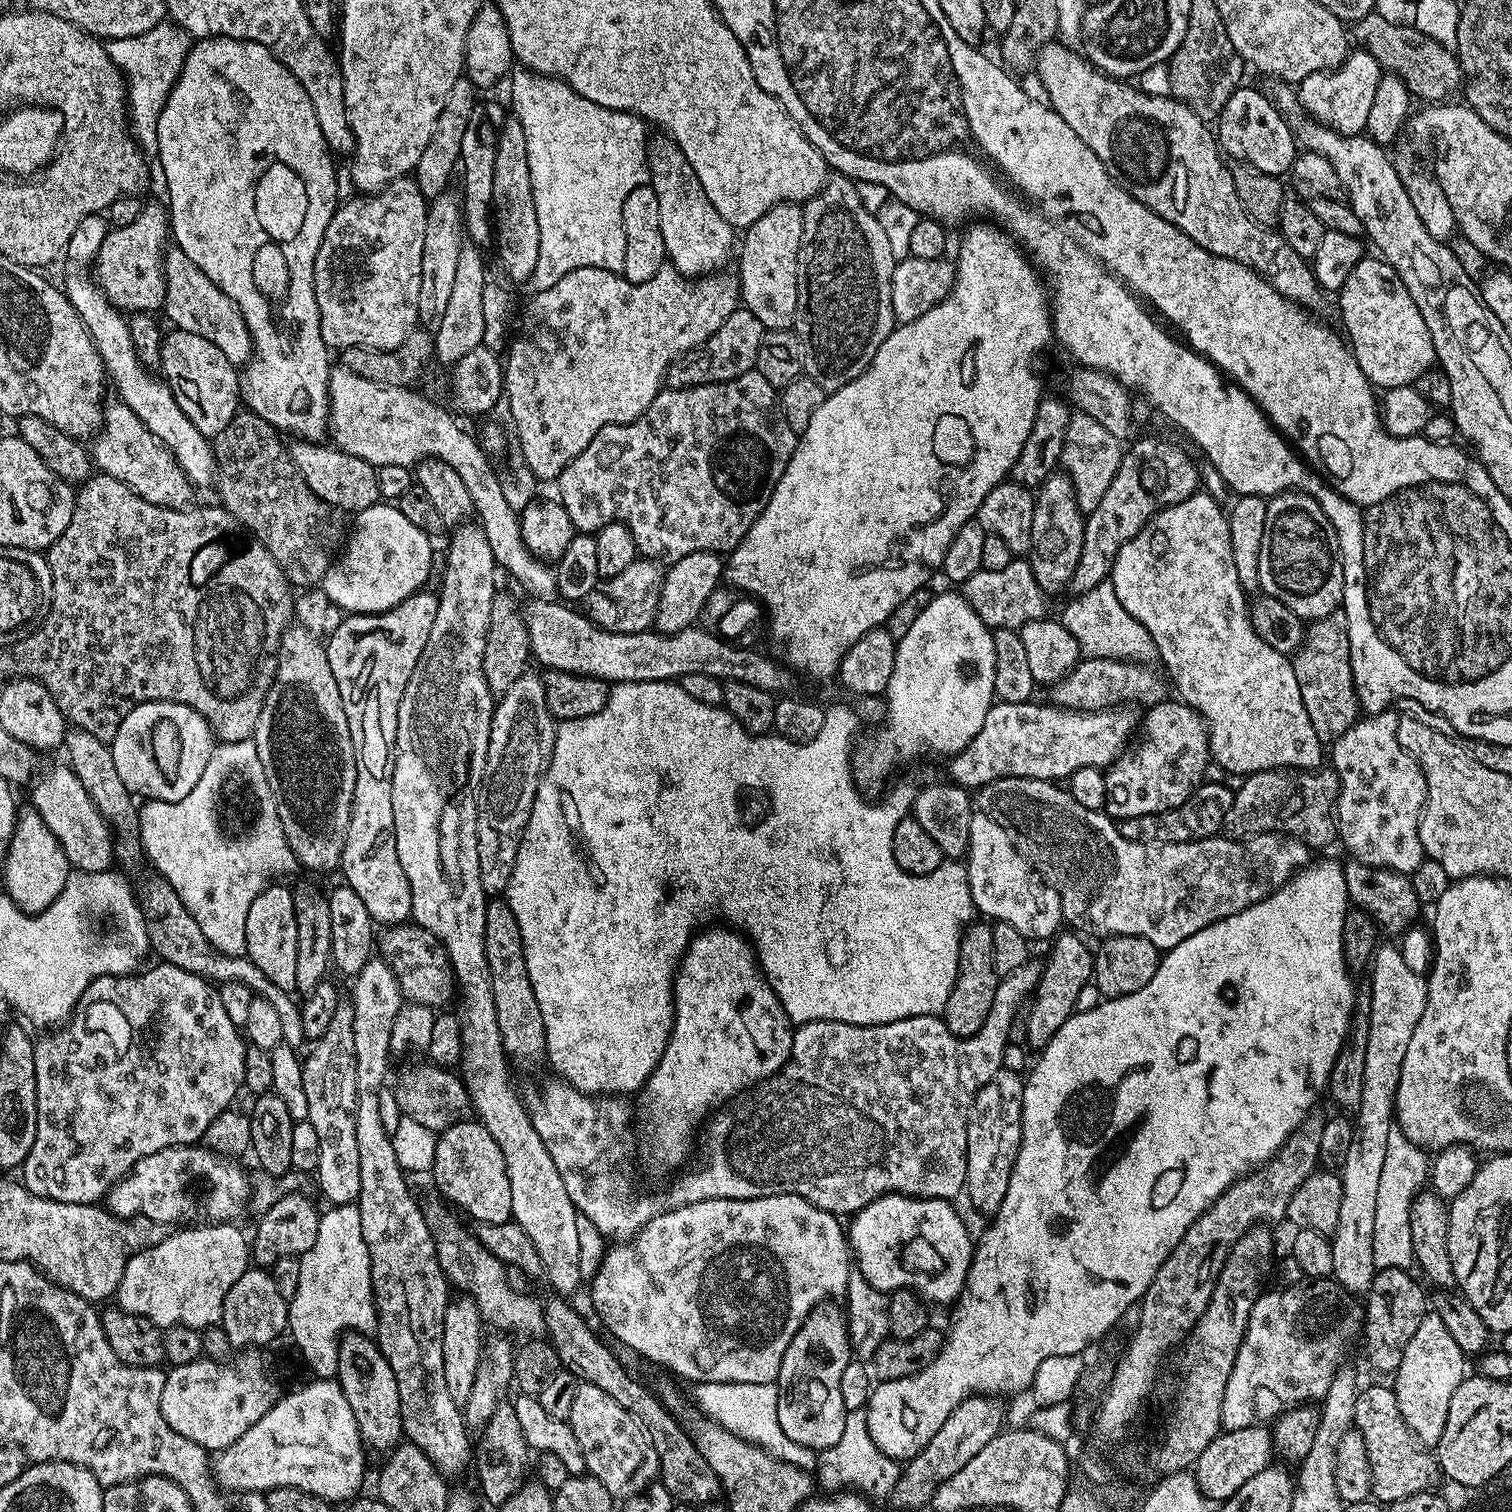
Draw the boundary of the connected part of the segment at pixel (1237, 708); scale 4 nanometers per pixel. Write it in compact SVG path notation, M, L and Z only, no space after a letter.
M1197 490L1190 498L1177 504L1171 504L1169 508L1160 509L1141 532L1134 534L1134 538L1130 538L1130 542L1126 542L1122 546L1122 550L1118 550L1110 579L1114 586L1114 594L1118 594L1118 602L1122 602L1122 606L1126 606L1126 614L1130 614L1130 618L1142 622L1142 626L1146 626L1146 630L1154 638L1159 663L1164 663L1165 669L1163 668L1163 671L1166 673L1175 695L1185 704L1189 704L1208 725L1208 751L1215 767L1217 764L1218 767L1233 772L1236 778L1243 778L1271 768L1316 770L1323 765L1320 764L1323 760L1325 763L1326 748L1320 743L1318 734L1314 734L1314 726L1310 726L1310 714L1306 714L1306 706L1302 706L1302 690L1298 690L1298 678L1294 678L1294 666L1291 659L1264 642L1251 624L1250 604L1248 600L1244 601L1246 593L1244 587L1238 582L1238 570L1234 570L1228 518L1221 501L1215 500L1203 490Z

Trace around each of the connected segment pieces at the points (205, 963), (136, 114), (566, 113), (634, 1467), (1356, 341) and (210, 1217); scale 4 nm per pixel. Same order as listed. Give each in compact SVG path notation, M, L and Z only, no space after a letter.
M151 874L138 884L138 899L140 909L144 915L144 925L148 935L148 943L153 953L157 952L159 959L165 964L182 966L182 970L190 970L190 974L203 976L209 982L221 984L241 984L246 986L257 997L264 997L269 1000L270 1005L278 1010L279 1021L282 1022L283 1043L300 1050L306 1044L306 1037L302 1030L302 1018L300 1017L300 1004L292 1001L293 997L287 992L283 992L254 962L249 960L247 955L227 956L222 954L217 948L213 948L212 943L202 934L202 926L194 922L190 910L178 898L178 894L170 886L170 882L159 874Z
M165 22L130 38L107 41L106 47L116 67L124 73L126 81L126 108L130 113L130 132L137 145L144 150L156 147L156 120L166 106L166 98L180 77L193 37L175 22Z
M520 66L511 73L512 80L512 108L515 119L522 122L526 130L526 150L530 158L530 186L534 190L534 210L538 214L538 234L540 235L540 249L538 250L538 266L534 266L534 274L530 281L536 292L546 290L558 282L558 278L566 278L570 270L579 268L601 268L611 272L623 273L626 262L626 230L622 226L622 205L626 197L634 190L645 187L649 183L648 175L648 146L650 143L649 125L632 112L610 110L606 106L598 106L598 102L590 102L590 98L582 98L568 84L557 80L555 76L542 76L538 72L530 72Z
M581 1382L567 1421L574 1430L574 1438L578 1438L578 1446L582 1446L587 1475L602 1482L613 1497L638 1494L659 1477L658 1450L654 1450L651 1436L625 1408L606 1394L606 1390L602 1390L602 1386Z
M1375 259L1360 260L1338 291L1340 320L1348 331L1346 340L1352 350L1352 359L1358 362L1362 374L1366 374L1368 381L1377 389L1415 385L1416 379L1436 364L1436 351L1430 342L1430 330L1426 330L1422 313L1418 311L1418 306L1414 306L1414 298L1410 298L1410 290L1406 290L1402 278L1398 278L1398 274L1388 265L1387 260Z
M183 1144L182 1146L178 1146L177 1148L167 1148L166 1150L162 1150L158 1154L150 1154L146 1158L142 1158L139 1162L137 1162L131 1170L126 1173L121 1180L119 1180L111 1190L108 1191L108 1195L106 1197L106 1207L109 1212L112 1213L113 1216L117 1216L120 1220L130 1220L137 1216L144 1216L148 1220L153 1220L154 1222L158 1222L159 1224L166 1224L169 1226L175 1225L175 1220L180 1220L184 1215L187 1214L188 1211L191 1210L192 1207L196 1204L196 1212L208 1222L236 1222L239 1221L239 1216L243 1214L244 1207L247 1209L250 1204L250 1179L248 1180L248 1176L243 1172L242 1169L239 1168L237 1161L232 1158L225 1158L220 1156L218 1153L203 1147L203 1146L193 1146L191 1144Z

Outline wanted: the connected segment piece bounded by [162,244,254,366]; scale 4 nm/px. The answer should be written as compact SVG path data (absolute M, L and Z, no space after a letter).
M175 244L165 251L164 268L167 294L162 310L173 323L172 326L209 339L222 350L222 354L225 354L232 364L237 366L246 364L251 359L254 349L249 327L246 326L237 304L227 298L226 294L223 294L222 290L194 265L186 252Z

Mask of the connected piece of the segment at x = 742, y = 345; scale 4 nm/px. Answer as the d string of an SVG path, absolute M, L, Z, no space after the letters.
M737 308L734 314L730 314L730 318L726 318L726 322L722 322L722 326L718 326L718 330L706 343L684 352L670 365L666 377L667 387L693 388L703 384L721 384L753 371L765 331L762 322L758 322L758 318L754 318L748 308Z

